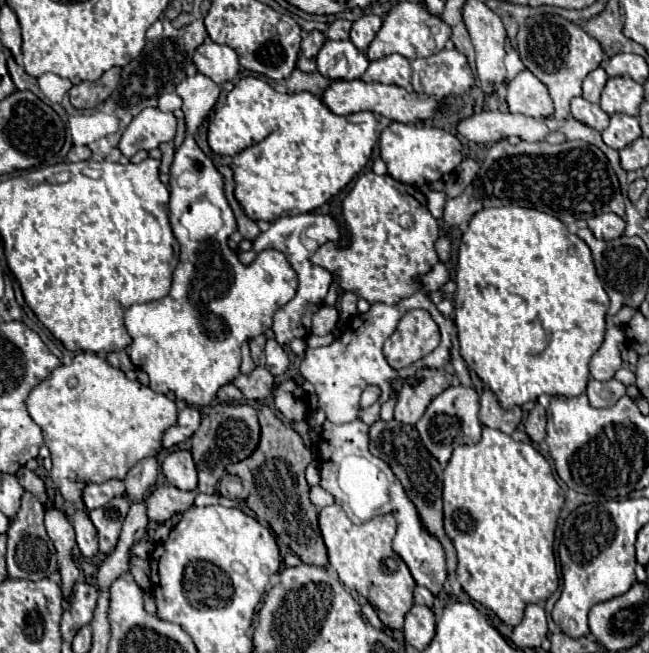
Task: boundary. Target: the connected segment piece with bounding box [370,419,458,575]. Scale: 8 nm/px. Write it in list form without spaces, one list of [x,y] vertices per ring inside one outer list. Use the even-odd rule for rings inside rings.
[[[376,421],[372,427],[370,427],[370,451],[384,459],[394,475],[402,481],[404,489],[406,489],[406,495],[414,501],[414,505],[418,507],[418,513],[420,513],[420,519],[424,523],[424,527],[436,535],[440,539],[440,543],[444,545],[444,551],[446,551],[446,565],[450,575],[456,573],[456,551],[454,551],[454,545],[452,541],[448,539],[448,535],[444,533],[444,527],[442,527],[442,467],[440,463],[430,455],[430,451],[422,445],[422,439],[418,437],[418,431],[414,425],[406,425],[406,423],[400,423],[396,425],[396,421]]]

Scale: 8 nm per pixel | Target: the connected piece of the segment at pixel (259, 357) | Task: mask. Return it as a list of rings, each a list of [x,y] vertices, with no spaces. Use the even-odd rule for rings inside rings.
[[[258,335],[250,341],[250,351],[252,351],[252,359],[256,365],[264,365],[264,343],[266,343],[264,335]]]

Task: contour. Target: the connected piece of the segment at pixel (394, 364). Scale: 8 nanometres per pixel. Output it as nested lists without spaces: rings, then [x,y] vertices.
[[[408,312],[400,319],[395,332],[385,341],[383,354],[392,369],[404,369],[414,361],[422,359],[424,355],[428,355],[438,345],[438,341],[440,341],[440,331],[430,314]]]

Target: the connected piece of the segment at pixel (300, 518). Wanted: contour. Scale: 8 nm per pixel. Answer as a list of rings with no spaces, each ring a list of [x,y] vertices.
[[[268,405],[260,407],[258,417],[262,427],[258,449],[248,459],[228,465],[226,471],[250,483],[250,495],[246,497],[246,505],[260,519],[268,521],[268,525],[282,543],[286,543],[304,563],[328,567],[326,545],[318,529],[318,511],[308,499],[310,487],[304,479],[304,469],[312,461],[312,451],[304,447],[302,437],[290,425],[282,423],[280,415]]]

